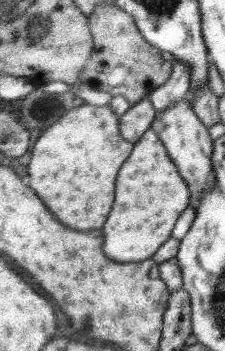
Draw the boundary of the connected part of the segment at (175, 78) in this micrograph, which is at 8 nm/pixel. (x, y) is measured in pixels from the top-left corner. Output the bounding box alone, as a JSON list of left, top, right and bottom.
[147,62,191,113]

